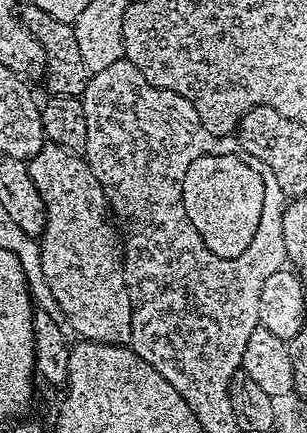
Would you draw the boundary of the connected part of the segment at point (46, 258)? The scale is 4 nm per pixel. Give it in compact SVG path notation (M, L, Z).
M45 141L40 151L27 162L27 171L29 176L33 176L33 184L37 184L37 192L47 213L38 244L41 250L41 272L49 284L50 301L59 305L58 313L65 322L67 317L66 325L72 331L75 329L80 339L104 342L110 346L130 343L131 297L123 275L121 234L113 221L105 192L101 184L97 184L97 176L93 176L86 157L82 153L61 148L55 142Z

